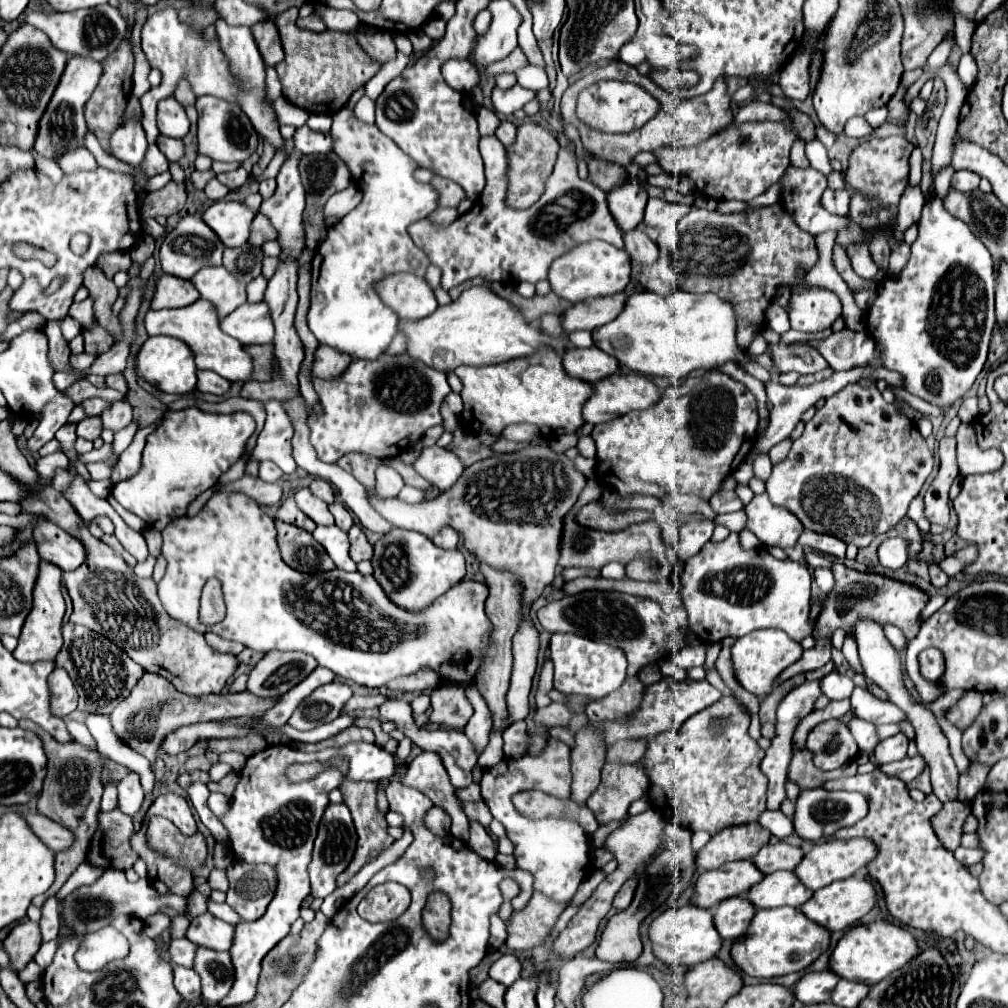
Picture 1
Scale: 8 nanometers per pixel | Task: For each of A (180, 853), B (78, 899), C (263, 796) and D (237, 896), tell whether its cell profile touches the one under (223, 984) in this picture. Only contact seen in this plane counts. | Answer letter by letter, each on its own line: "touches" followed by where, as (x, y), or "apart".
A: apart
B: apart
C: touches (235, 977)
D: apart

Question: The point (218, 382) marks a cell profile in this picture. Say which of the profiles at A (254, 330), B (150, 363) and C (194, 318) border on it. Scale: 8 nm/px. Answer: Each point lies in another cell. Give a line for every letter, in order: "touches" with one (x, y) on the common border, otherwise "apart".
A: apart
B: touches (196, 379)
C: touches (216, 374)

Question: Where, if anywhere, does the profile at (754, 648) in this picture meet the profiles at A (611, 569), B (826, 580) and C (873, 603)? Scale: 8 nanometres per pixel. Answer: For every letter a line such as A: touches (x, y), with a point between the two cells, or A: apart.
A: apart
B: apart
C: touches (788, 666)

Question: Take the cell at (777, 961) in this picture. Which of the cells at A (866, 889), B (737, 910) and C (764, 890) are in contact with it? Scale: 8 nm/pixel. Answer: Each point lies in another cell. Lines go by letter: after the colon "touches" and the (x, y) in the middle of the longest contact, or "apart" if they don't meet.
A: touches (813, 920)
B: touches (748, 927)
C: touches (779, 907)

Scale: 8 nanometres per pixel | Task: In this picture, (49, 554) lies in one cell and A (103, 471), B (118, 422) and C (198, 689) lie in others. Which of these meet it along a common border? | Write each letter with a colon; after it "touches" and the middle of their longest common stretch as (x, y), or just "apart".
A: apart
B: apart
C: touches (74, 536)

